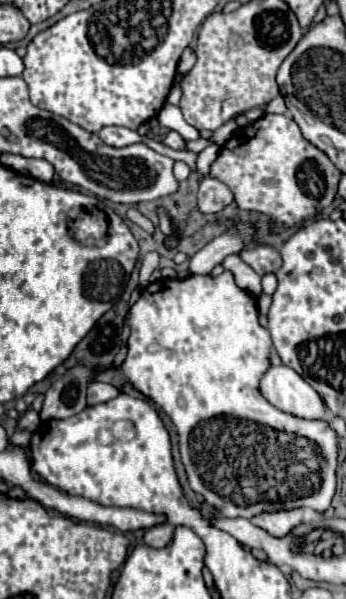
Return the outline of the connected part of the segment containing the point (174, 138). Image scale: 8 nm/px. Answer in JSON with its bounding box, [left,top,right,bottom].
[162,131,185,150]

